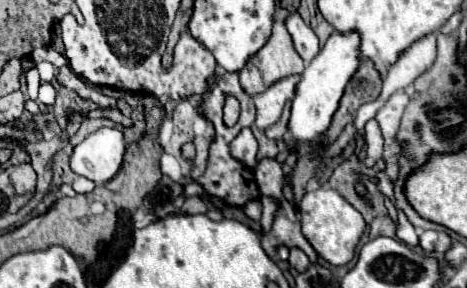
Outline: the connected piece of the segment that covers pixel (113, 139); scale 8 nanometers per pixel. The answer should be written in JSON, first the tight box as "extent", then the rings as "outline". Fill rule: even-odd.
{"extent":[70,127,126,185],"outline":[[[102,127],[74,147],[70,167],[74,173],[92,179],[98,185],[104,185],[118,173],[124,151],[126,141],[122,131]]]}

